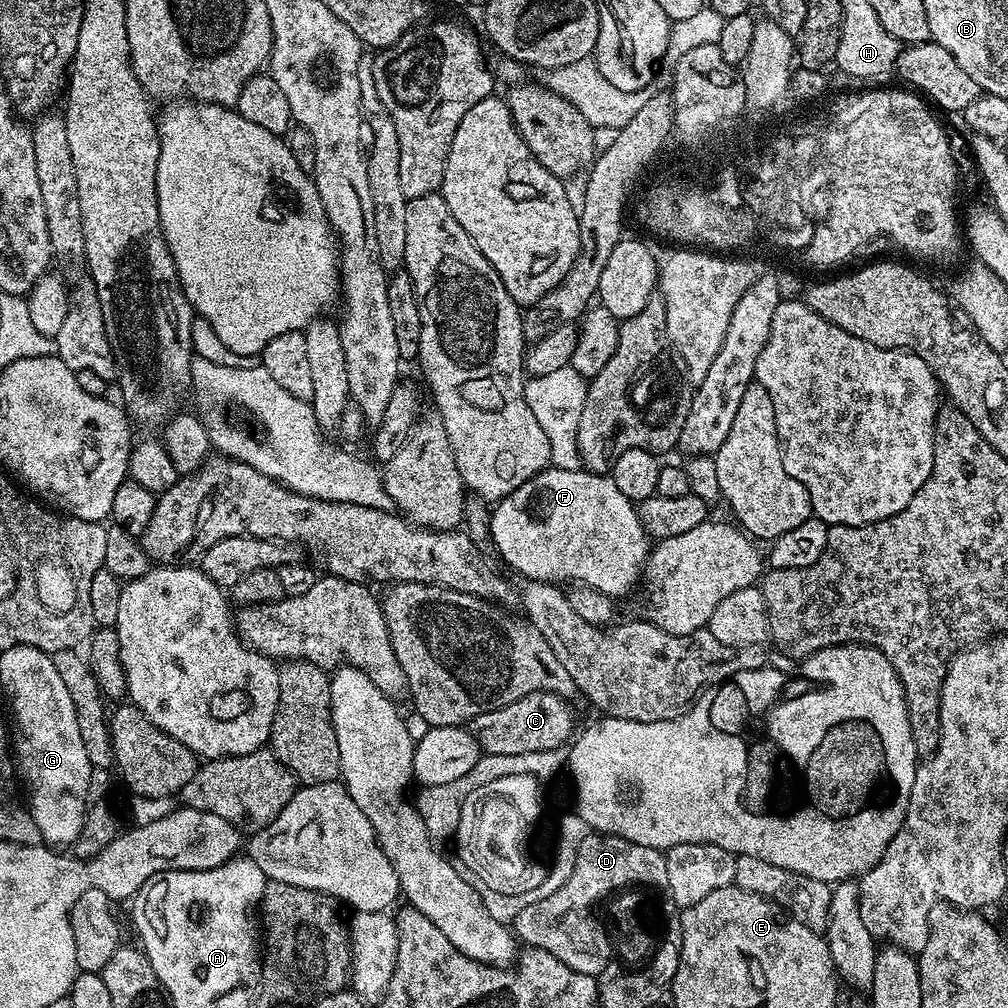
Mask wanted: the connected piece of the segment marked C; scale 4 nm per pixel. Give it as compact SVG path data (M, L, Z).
M535 692L526 698L518 698L518 702L510 702L510 706L478 714L470 721L470 731L472 737L480 743L481 751L489 756L560 750L574 736L572 712L568 704L569 701L563 696L556 696L552 692Z

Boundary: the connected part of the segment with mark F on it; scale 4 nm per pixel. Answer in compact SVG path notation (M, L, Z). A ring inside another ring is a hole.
M551 466L545 468L534 478L522 482L522 486L518 486L518 490L514 490L506 498L495 501L494 507L490 512L490 544L496 547L497 554L514 571L521 572L521 577L524 580L542 580L545 584L555 584L557 586L585 584L613 598L621 598L620 596L626 595L639 580L641 583L642 566L647 564L650 551L650 537L644 531L637 505L628 500L626 494L622 494L622 490L618 490L618 486L614 486L611 475L587 470L575 472L574 470L562 470Z

